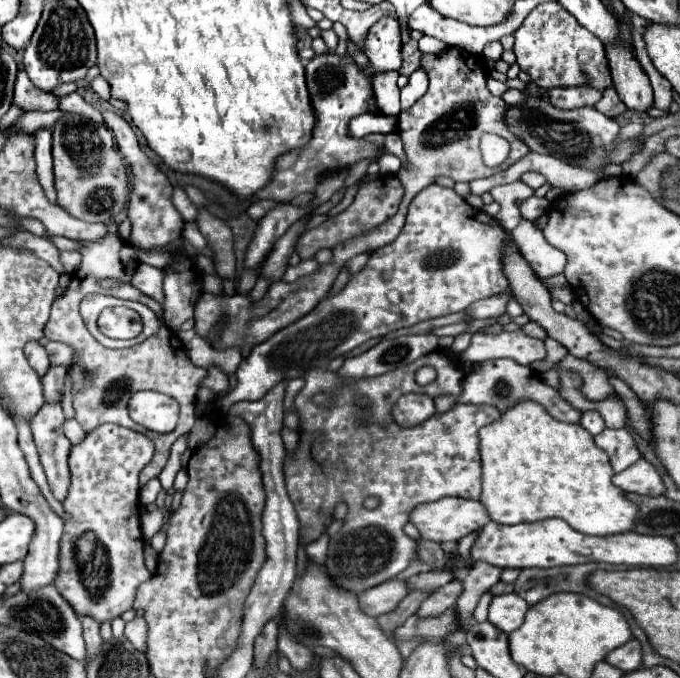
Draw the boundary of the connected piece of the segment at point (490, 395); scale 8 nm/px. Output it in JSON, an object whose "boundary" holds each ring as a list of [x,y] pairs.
{"boundary":[[[495,359],[495,361],[479,363],[479,369],[471,371],[463,379],[463,393],[459,397],[435,397],[433,401],[437,405],[437,413],[445,413],[447,409],[451,409],[451,405],[457,405],[459,401],[475,403],[475,405],[477,403],[489,403],[489,405],[495,405],[499,411],[505,411],[521,399],[533,399],[533,401],[541,403],[559,421],[579,423],[579,419],[581,419],[581,413],[577,409],[573,409],[567,401],[563,401],[559,397],[557,389],[541,383],[539,373],[535,373],[533,369],[529,369],[525,365],[519,365],[517,361],[511,361],[511,359]]]}

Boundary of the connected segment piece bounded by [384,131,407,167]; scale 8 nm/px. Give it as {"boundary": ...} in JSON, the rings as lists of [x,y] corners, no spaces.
{"boundary":[[[392,131],[386,135],[384,147],[388,152],[398,156],[401,160],[401,167],[405,167],[407,165],[407,158],[403,151],[403,145],[397,131]]]}

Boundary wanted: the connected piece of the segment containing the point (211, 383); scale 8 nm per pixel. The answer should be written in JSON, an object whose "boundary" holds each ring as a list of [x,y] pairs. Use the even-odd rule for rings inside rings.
{"boundary":[[[211,367],[211,369],[207,369],[207,371],[209,371],[209,375],[207,375],[207,379],[201,383],[201,387],[207,387],[207,389],[217,391],[217,393],[229,391],[229,377],[227,377],[223,371],[219,371],[217,367]]]}

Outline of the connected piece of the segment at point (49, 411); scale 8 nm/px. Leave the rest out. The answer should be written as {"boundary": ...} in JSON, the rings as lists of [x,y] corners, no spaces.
{"boundary":[[[43,403],[35,421],[31,421],[31,433],[39,451],[41,465],[47,475],[47,483],[57,501],[65,501],[69,489],[69,449],[71,443],[63,435],[63,411],[59,403]]]}

